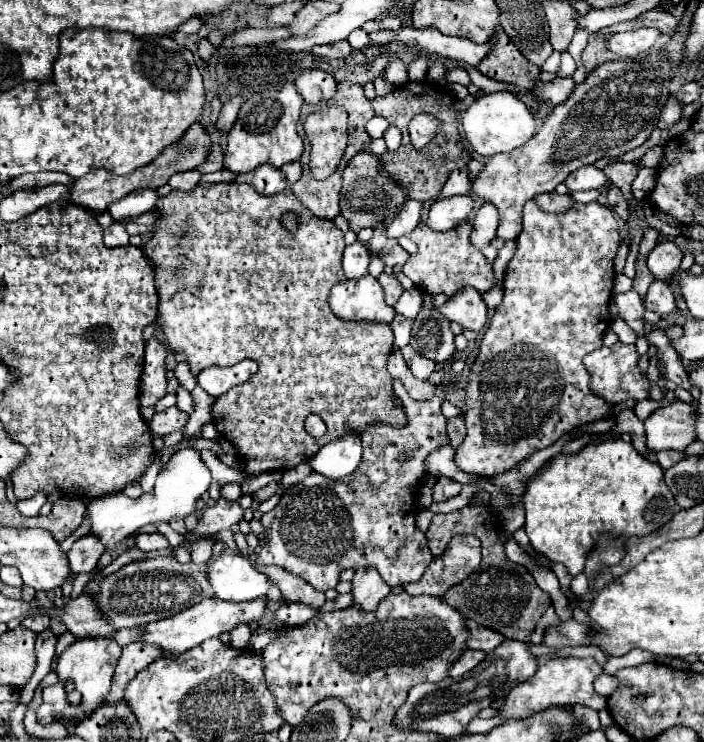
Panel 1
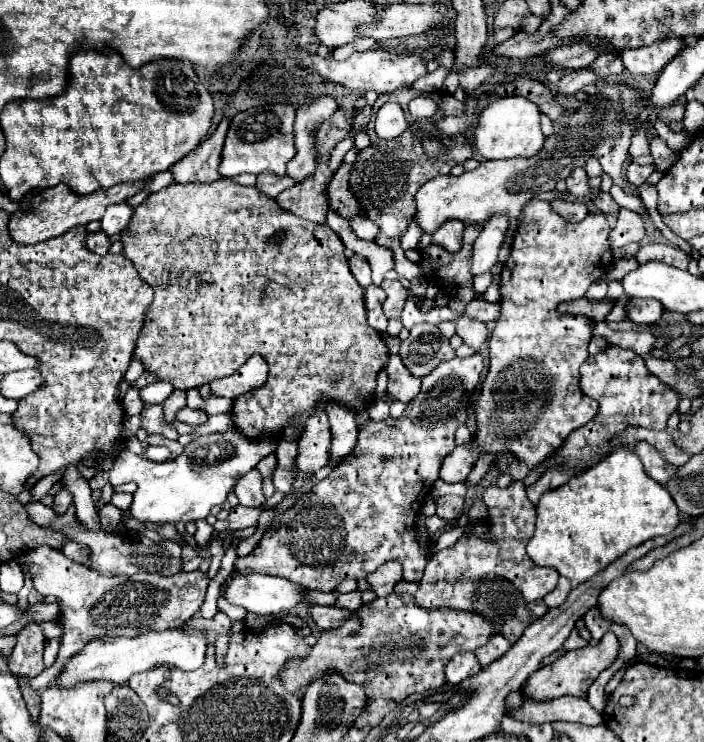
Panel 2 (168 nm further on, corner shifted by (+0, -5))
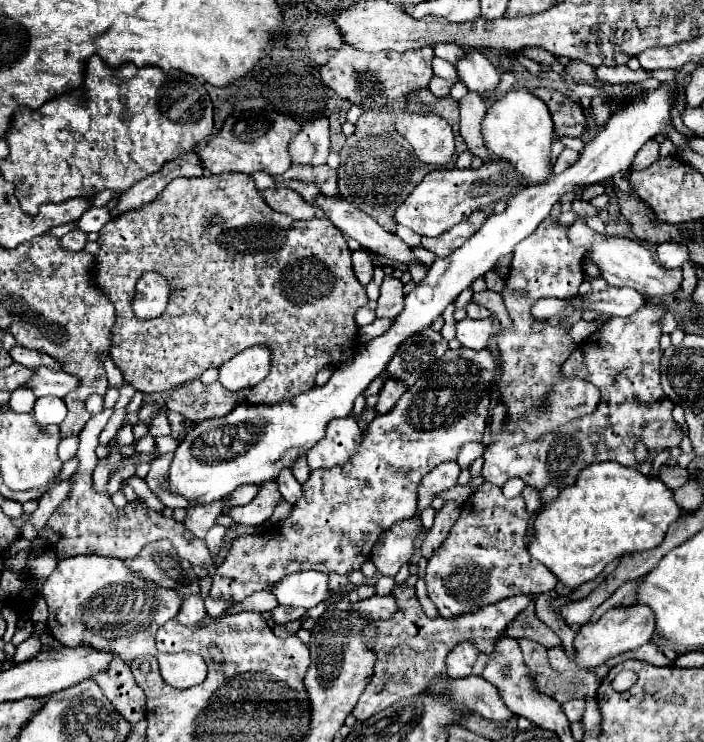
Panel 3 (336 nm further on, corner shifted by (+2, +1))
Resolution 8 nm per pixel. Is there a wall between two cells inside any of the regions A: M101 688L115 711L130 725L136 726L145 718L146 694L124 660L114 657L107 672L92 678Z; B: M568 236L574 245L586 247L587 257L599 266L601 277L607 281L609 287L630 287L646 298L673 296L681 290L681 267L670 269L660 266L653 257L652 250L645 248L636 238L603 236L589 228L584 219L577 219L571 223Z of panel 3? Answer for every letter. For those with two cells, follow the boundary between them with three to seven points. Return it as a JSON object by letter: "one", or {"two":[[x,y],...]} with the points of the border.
{"A":"one","B":"one"}

